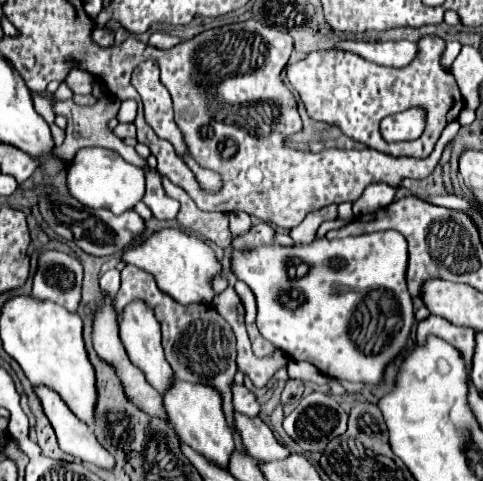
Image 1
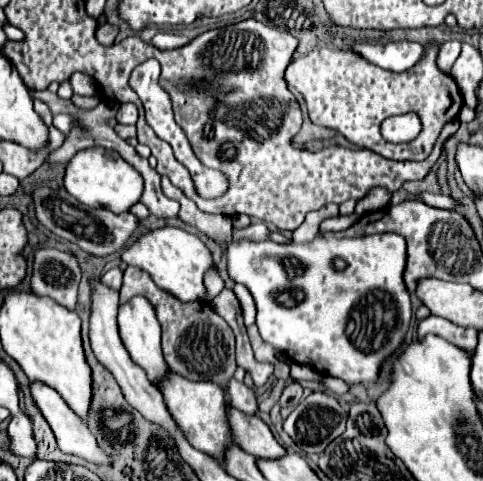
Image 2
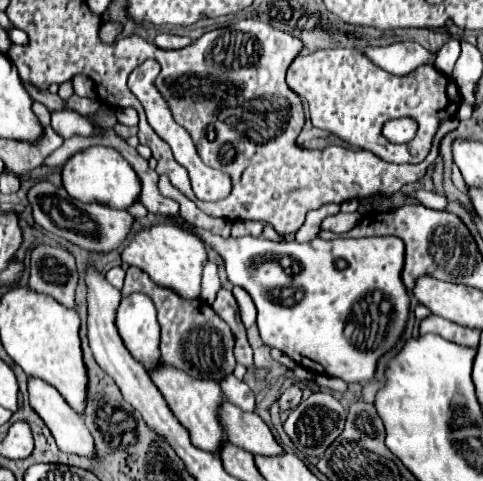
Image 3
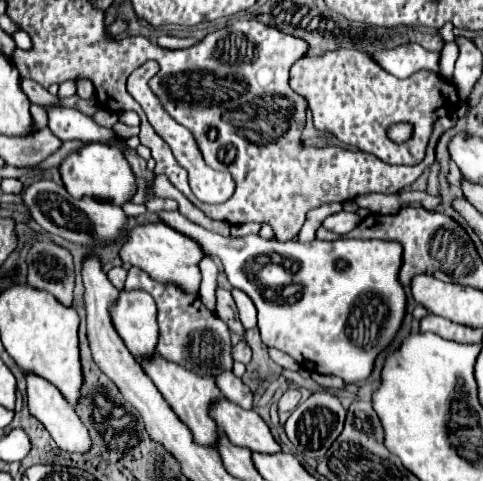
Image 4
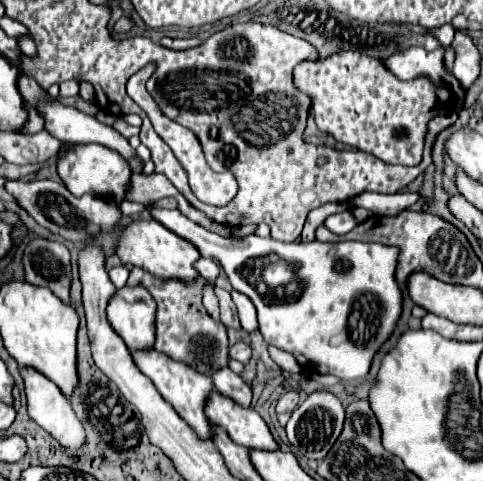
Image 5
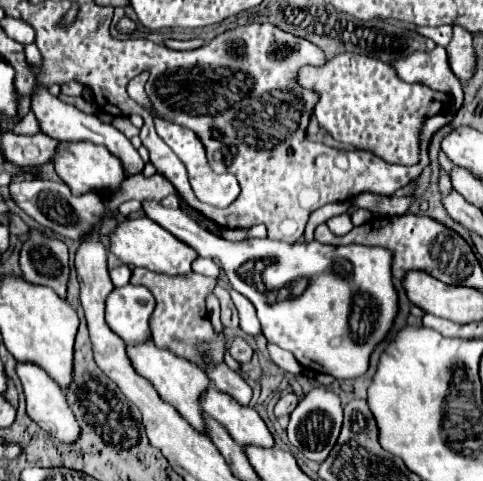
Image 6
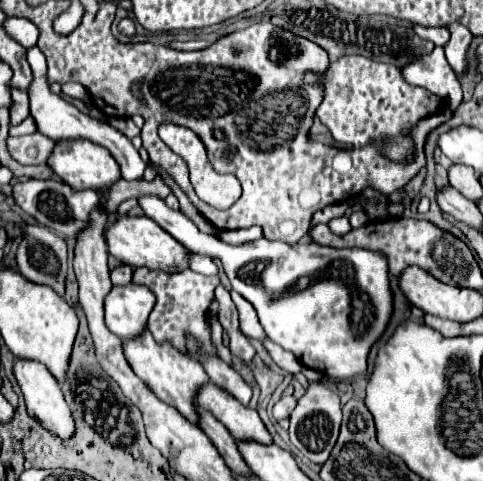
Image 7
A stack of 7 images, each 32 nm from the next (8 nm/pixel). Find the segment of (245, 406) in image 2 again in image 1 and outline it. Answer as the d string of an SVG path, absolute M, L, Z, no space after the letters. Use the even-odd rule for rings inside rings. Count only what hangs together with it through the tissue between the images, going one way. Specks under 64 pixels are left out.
M234 384L232 394L234 394L234 410L236 412L250 416L250 418L256 418L260 414L260 404L258 404L256 396L246 386Z

